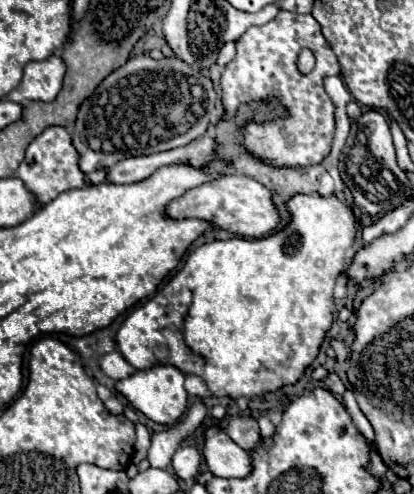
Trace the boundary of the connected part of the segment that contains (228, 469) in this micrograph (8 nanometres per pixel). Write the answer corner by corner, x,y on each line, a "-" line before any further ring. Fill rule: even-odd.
215,426
205,430
203,458
209,470
219,478
247,478
253,470
251,456

